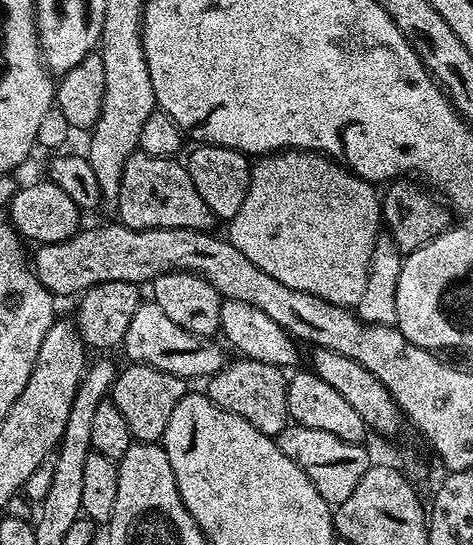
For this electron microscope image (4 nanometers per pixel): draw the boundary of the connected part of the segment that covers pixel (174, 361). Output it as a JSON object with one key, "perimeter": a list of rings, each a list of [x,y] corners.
{"perimeter":[[[153,302],[139,303],[136,314],[132,314],[132,322],[128,322],[128,330],[124,334],[120,348],[126,351],[126,360],[135,364],[147,364],[156,370],[164,370],[168,374],[176,374],[183,378],[190,376],[214,376],[221,368],[226,367],[228,357],[222,353],[223,345],[218,342],[203,342],[199,337],[180,330],[164,310]]]}

